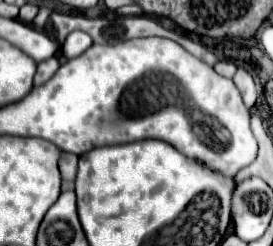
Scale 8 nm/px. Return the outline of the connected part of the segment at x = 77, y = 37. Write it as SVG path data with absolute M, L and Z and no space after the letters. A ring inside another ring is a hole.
M74 31L66 37L66 41L62 45L62 53L64 53L64 57L72 59L72 57L78 57L82 51L86 51L90 45L92 45L90 35L86 35L82 31Z

